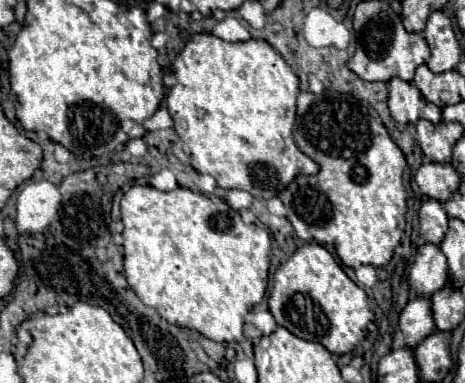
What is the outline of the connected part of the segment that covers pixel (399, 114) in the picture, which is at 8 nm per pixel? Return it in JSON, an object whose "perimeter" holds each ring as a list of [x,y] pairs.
{"perimeter":[[[401,77],[387,81],[389,89],[389,111],[397,123],[415,123],[417,119],[429,119],[431,123],[441,121],[441,109],[427,101],[421,91]]]}

